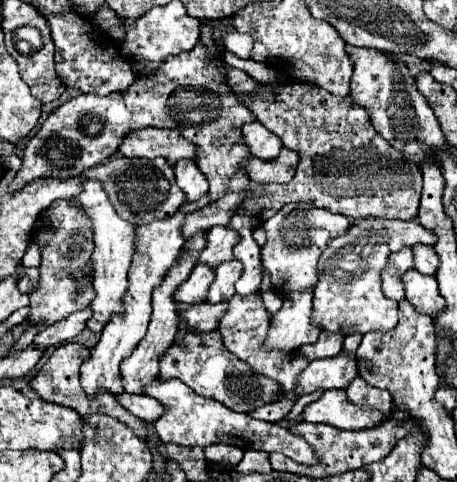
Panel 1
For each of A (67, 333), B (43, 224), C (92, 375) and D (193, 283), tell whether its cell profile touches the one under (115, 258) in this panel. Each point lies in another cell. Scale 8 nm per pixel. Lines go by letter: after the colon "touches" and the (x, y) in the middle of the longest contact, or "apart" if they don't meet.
A: touches (90, 316)
B: touches (91, 224)
C: touches (127, 280)
D: apart

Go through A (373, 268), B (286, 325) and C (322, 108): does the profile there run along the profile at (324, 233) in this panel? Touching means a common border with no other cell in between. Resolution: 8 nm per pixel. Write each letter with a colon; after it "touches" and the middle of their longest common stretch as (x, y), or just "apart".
A: touches (323, 251)
B: touches (297, 291)
C: touches (311, 204)

